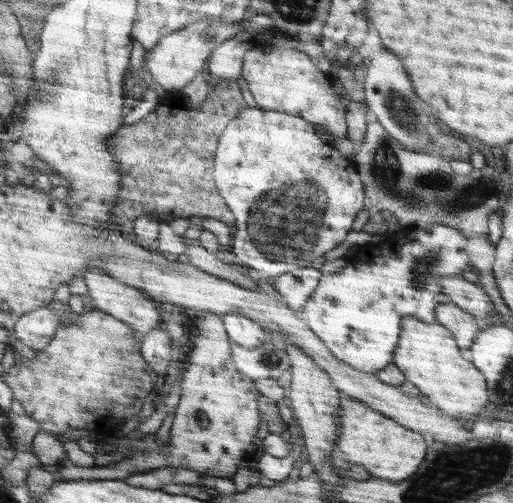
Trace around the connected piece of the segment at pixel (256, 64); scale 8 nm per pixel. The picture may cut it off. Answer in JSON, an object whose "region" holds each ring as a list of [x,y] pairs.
{"region":[[[260,38],[246,51],[241,76],[247,81],[257,107],[301,116],[322,126],[332,138],[347,137],[345,108],[332,91],[330,79],[324,73],[298,73],[298,55],[286,55],[286,41],[282,41],[282,49],[276,49],[266,38]]]}

